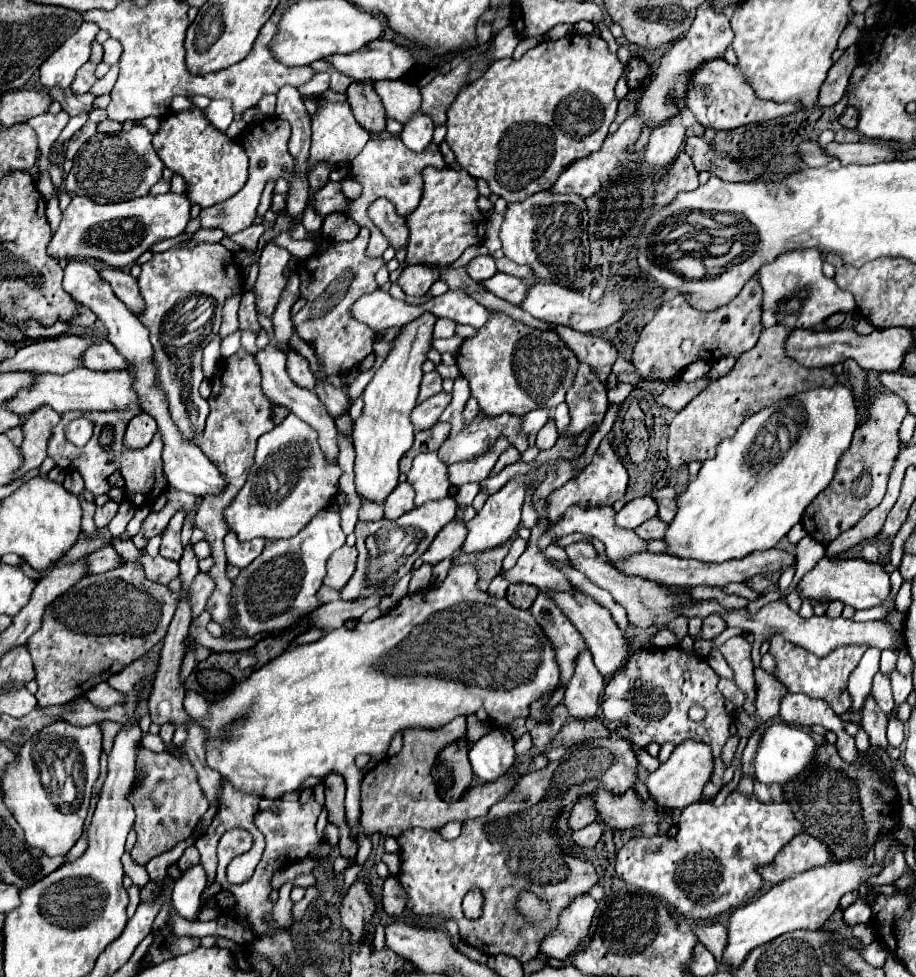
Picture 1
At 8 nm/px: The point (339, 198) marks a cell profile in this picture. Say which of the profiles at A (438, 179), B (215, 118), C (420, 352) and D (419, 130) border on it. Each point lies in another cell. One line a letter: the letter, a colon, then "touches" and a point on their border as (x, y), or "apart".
A: apart
B: apart
C: apart
D: apart

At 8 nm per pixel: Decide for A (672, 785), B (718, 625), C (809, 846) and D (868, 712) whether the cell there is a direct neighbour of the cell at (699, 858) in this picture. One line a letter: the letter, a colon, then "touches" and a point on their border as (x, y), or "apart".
A: touches (690, 804)
B: apart
C: touches (776, 856)
D: apart

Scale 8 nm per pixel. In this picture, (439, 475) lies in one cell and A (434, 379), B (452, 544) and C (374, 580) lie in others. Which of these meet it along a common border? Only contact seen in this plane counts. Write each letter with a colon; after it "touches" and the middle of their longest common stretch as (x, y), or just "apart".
A: apart
B: apart
C: touches (432, 500)

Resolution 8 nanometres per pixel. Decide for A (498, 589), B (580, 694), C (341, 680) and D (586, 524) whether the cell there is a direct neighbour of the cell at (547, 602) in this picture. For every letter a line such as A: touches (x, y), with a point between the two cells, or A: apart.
A: apart
B: touches (574, 666)
C: touches (551, 644)
D: apart

